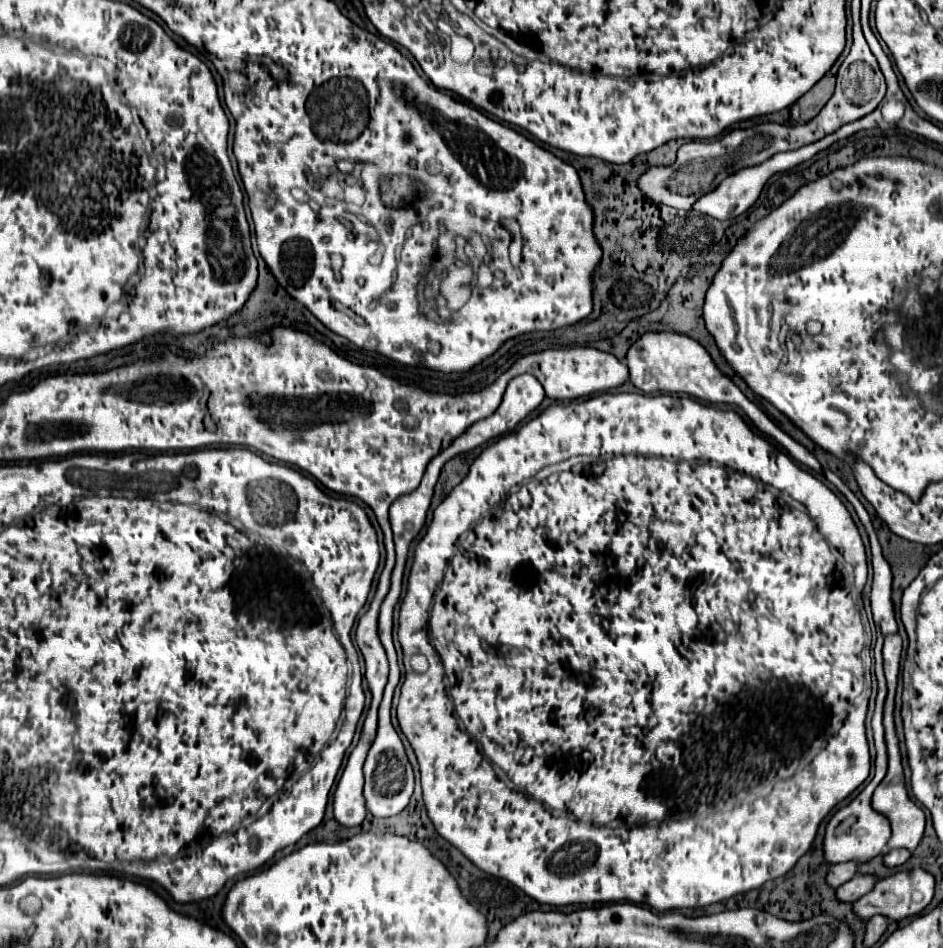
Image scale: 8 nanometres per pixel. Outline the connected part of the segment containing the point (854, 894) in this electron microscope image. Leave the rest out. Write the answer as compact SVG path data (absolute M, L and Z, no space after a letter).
M857 874L857 878L851 878L849 882L837 888L837 898L841 902L857 902L857 898L873 890L875 882L879 882L879 878L873 874Z

